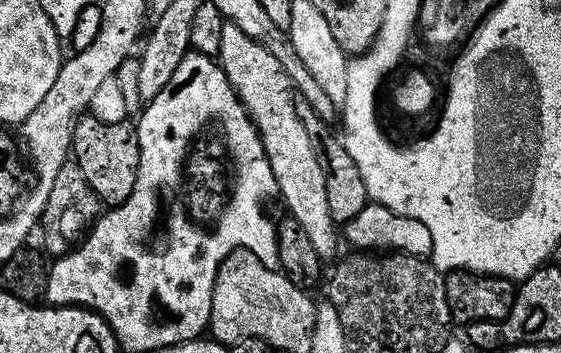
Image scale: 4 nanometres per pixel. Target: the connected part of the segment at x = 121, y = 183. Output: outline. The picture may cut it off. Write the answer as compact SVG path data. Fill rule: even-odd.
M88 113L82 115L73 130L71 155L79 165L79 169L83 169L87 185L95 189L95 193L106 208L120 207L127 201L127 197L131 197L141 160L139 141L132 122L104 123Z

